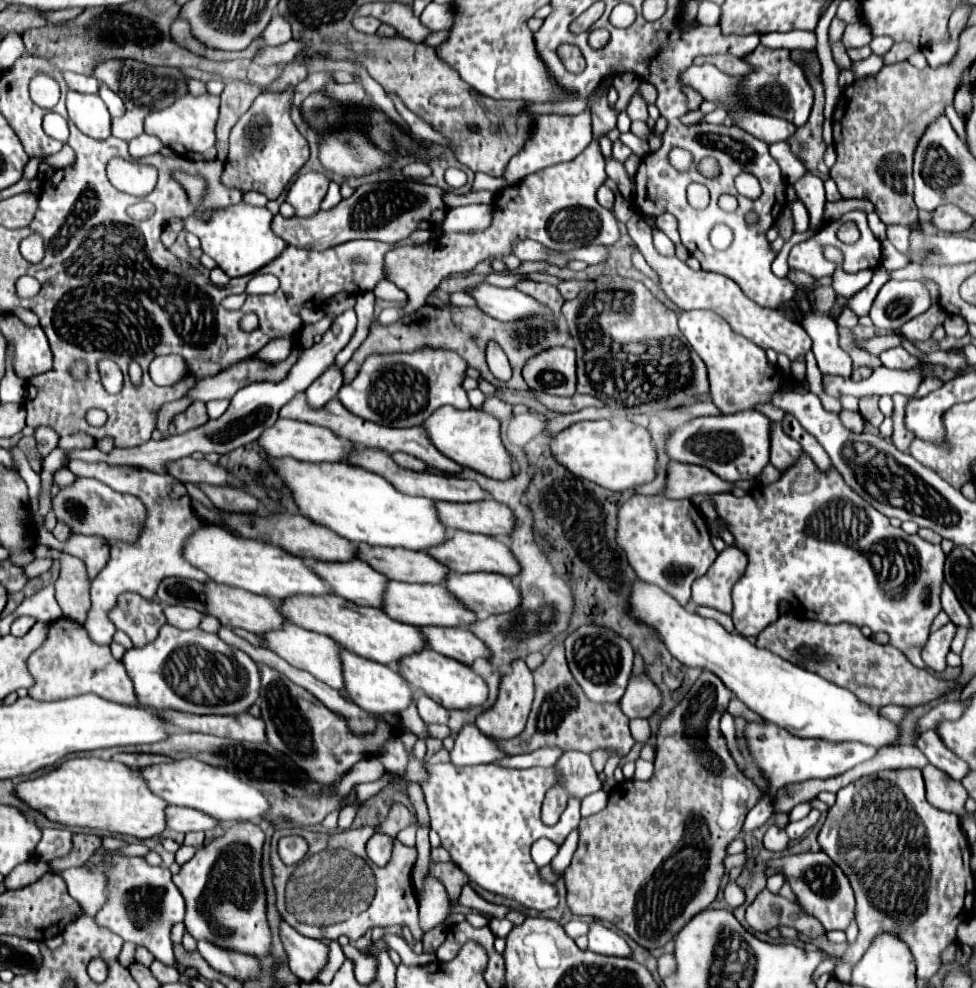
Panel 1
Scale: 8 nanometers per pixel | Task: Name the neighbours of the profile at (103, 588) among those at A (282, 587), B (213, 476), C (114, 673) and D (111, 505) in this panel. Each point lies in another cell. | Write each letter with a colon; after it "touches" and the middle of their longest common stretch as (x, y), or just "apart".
A: touches (187, 559)
B: touches (175, 478)
C: touches (91, 638)
D: touches (123, 493)

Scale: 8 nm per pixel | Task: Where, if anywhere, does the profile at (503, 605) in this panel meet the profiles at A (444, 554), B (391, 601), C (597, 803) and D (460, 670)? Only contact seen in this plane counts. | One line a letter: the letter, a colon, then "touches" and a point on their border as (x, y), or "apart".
A: touches (483, 571)
B: touches (460, 601)
C: apart
D: apart

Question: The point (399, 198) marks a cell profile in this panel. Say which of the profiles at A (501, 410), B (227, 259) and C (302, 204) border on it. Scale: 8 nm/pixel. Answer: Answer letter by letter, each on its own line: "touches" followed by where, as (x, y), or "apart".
A: apart
B: touches (277, 234)
C: touches (306, 216)

